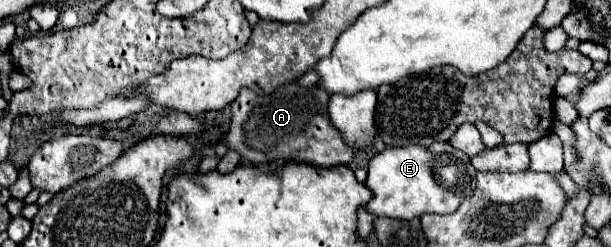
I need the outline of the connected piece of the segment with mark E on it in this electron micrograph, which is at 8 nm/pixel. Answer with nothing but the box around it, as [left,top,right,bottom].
[366,143,468,221]

